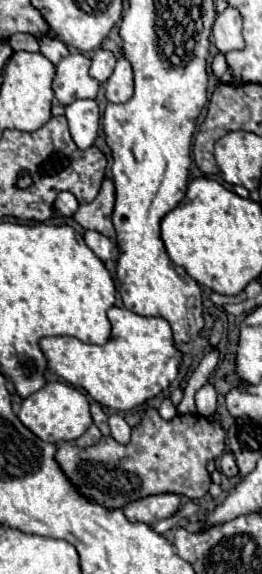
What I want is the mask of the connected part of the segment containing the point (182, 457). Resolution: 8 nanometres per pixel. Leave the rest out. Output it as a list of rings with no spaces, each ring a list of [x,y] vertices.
[[[149,409],[133,429],[127,445],[119,445],[113,437],[103,437],[97,445],[83,449],[63,443],[57,447],[55,461],[87,501],[113,511],[123,509],[131,501],[161,493],[185,495],[191,501],[201,499],[211,485],[207,461],[223,455],[223,449],[225,433],[221,425],[211,425],[201,415],[175,415],[171,421],[163,421],[155,409]]]

